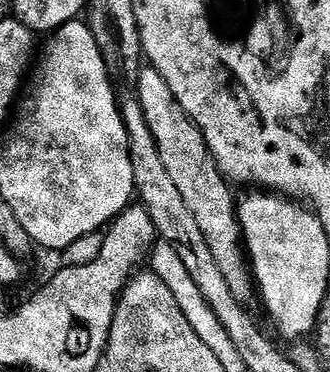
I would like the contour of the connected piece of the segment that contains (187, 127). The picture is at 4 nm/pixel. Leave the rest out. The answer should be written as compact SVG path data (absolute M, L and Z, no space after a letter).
M150 67L144 68L137 78L137 84L137 109L142 113L157 143L157 151L161 155L161 163L165 165L169 180L177 187L185 207L189 207L190 214L197 221L197 227L201 227L201 235L205 235L209 251L221 275L225 275L225 283L229 283L229 291L233 291L240 303L247 303L251 293L253 297L253 281L249 276L248 262L245 260L237 214L237 197L231 194L232 186L220 173L201 131L188 119L187 112L177 103L173 91L169 91L169 83L161 79L159 72Z

